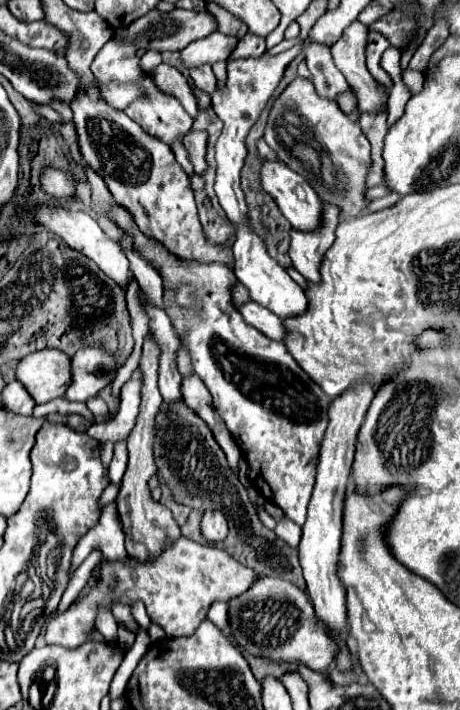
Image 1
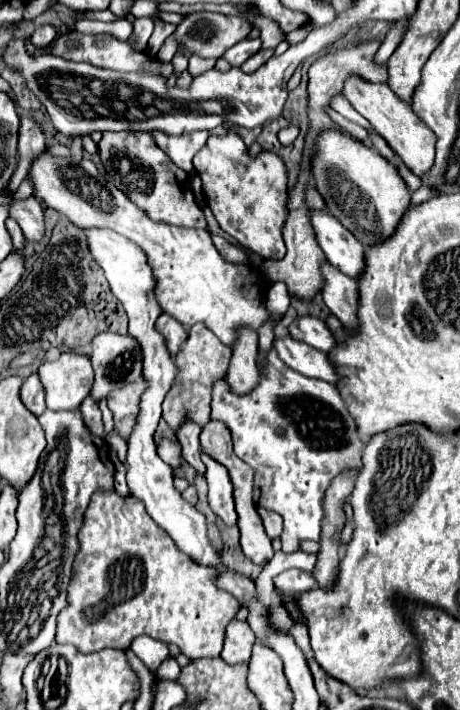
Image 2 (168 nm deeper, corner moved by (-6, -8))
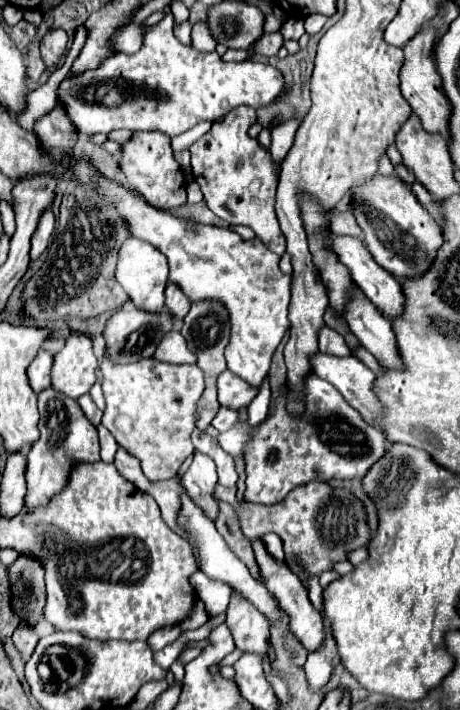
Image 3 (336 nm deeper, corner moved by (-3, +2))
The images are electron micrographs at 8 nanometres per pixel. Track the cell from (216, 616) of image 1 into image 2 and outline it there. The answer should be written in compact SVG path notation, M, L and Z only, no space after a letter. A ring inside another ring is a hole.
M232 620L226 626L226 636L224 636L224 650L222 650L222 658L228 664L238 664L244 660L250 660L252 654L252 646L256 642L254 632L250 630L250 626L246 626L246 620Z

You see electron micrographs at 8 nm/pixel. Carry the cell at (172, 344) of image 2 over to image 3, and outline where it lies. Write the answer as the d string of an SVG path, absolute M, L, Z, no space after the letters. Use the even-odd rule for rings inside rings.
M167 284L165 290L165 308L175 316L177 322L183 320L183 316L189 312L191 302L187 300L187 296L183 296L183 292L179 292L179 288L175 288L175 284Z

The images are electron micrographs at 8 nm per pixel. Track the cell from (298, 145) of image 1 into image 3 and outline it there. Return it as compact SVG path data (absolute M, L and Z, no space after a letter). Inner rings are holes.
M377 174L357 186L355 196L359 196L359 202L353 204L351 212L363 230L373 260L399 280L423 276L443 246L443 228L417 202L411 188L395 176Z

